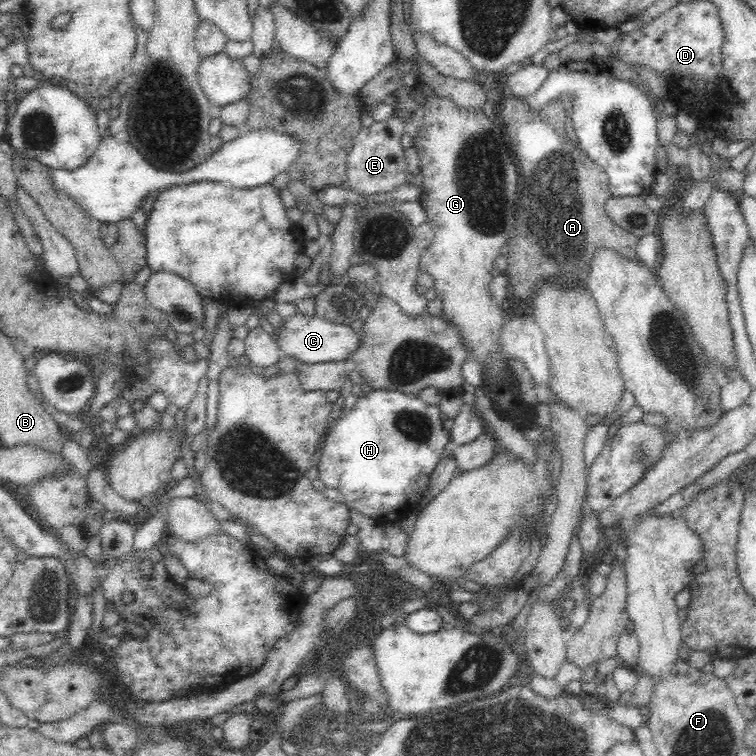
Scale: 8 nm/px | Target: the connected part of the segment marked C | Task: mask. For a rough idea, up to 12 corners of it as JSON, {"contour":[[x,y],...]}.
{"contour":[[316,315],[283,320],[280,358],[345,361],[364,342],[352,326]]}

